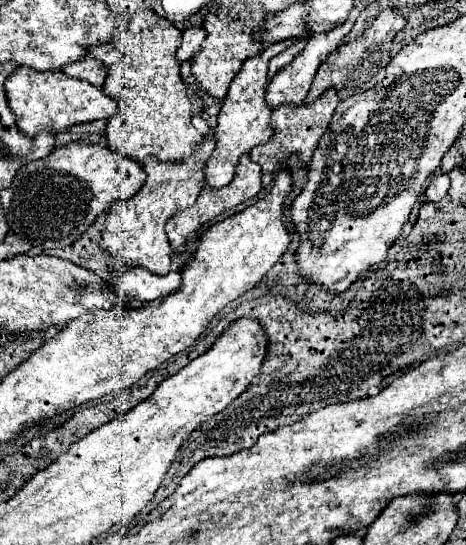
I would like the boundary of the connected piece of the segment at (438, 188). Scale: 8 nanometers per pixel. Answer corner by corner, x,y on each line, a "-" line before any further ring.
442,174
442,176
434,176
432,182
430,182
430,186
426,188
426,200
430,200
430,202
438,202
438,200
442,200
442,198
446,196
448,188
450,188
450,178
448,178
446,174

